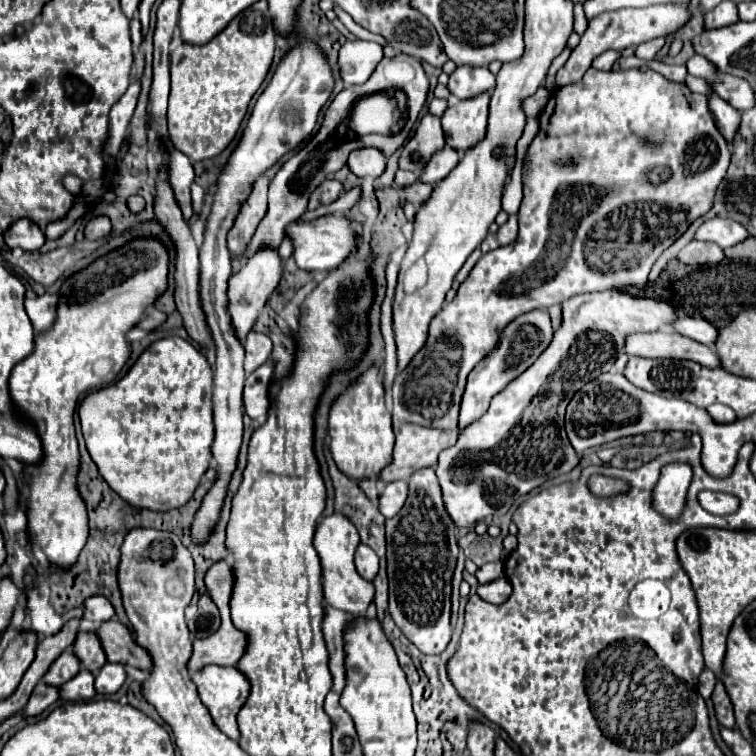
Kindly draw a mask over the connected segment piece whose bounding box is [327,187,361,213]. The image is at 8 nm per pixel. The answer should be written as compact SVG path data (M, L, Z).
M359 187L352 188L351 190L346 192L344 196L336 200L334 203L330 204L330 206L327 208L328 212L343 212L351 209L359 199L359 194L361 194L361 189Z

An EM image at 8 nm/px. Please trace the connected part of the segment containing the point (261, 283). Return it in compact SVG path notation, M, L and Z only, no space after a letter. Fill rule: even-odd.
M262 248L262 250L254 250L254 254L246 260L246 264L236 274L232 274L230 286L228 286L228 302L230 302L228 312L230 312L234 330L240 340L244 340L246 334L252 330L260 310L268 302L270 294L276 290L276 286L282 278L282 272L284 272L284 262L278 256L278 250Z

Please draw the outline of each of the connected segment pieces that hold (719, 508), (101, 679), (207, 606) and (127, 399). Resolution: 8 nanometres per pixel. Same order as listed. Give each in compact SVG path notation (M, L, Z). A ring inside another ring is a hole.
M700 492L698 500L702 508L712 514L732 514L739 508L738 498L726 493Z
M106 664L96 676L94 688L98 694L112 694L124 684L124 680L126 680L126 670L122 664Z
M202 594L198 600L198 618L196 618L192 634L194 634L194 638L206 638L212 632L216 632L218 626L220 626L218 608L206 594Z
M168 336L150 344L122 380L88 394L80 402L78 412L86 448L102 478L128 504L164 512L180 508L192 498L202 474L212 462L212 372L214 368L202 350L180 336Z

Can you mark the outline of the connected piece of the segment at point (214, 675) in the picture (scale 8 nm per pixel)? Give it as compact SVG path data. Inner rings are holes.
M204 666L202 670L194 672L192 674L192 680L194 684L198 686L198 694L200 694L200 700L204 702L204 706L210 710L210 716L214 720L214 724L232 740L238 740L240 732L238 732L238 726L236 726L236 714L238 710L244 706L244 702L248 700L248 694L250 694L250 682L244 674L240 674L240 670L234 666Z

